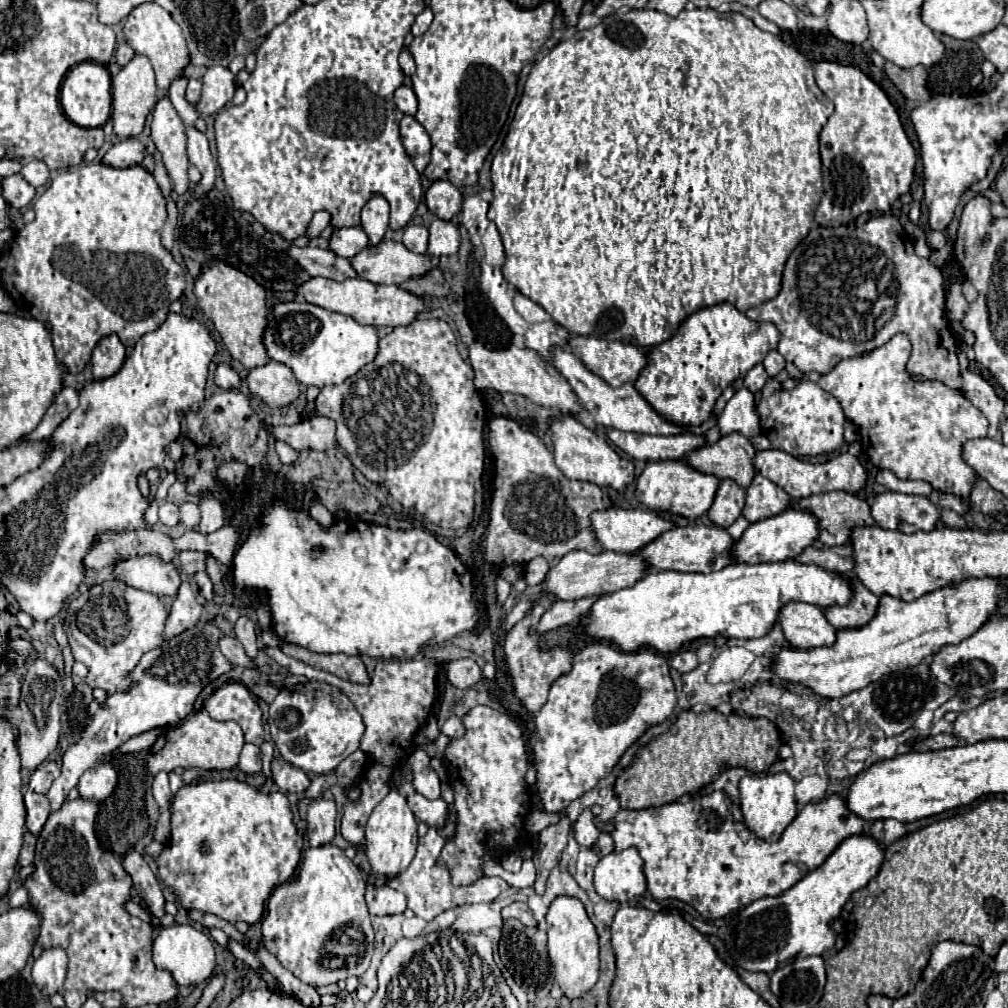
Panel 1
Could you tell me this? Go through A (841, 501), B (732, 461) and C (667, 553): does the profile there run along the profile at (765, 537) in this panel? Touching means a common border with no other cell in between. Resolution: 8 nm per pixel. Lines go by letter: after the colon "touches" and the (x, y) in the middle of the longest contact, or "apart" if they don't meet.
A: touches (810, 513)
B: apart
C: touches (732, 551)

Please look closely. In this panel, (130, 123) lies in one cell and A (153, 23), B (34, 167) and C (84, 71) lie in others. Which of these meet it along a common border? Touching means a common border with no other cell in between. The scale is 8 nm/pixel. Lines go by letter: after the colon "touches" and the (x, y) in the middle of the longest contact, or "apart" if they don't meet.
A: touches (152, 67)
B: apart
C: touches (111, 96)

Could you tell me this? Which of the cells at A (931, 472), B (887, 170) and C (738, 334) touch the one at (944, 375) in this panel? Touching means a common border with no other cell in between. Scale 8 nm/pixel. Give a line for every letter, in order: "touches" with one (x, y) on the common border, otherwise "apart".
A: touches (876, 349)
B: touches (833, 227)
C: touches (767, 321)

